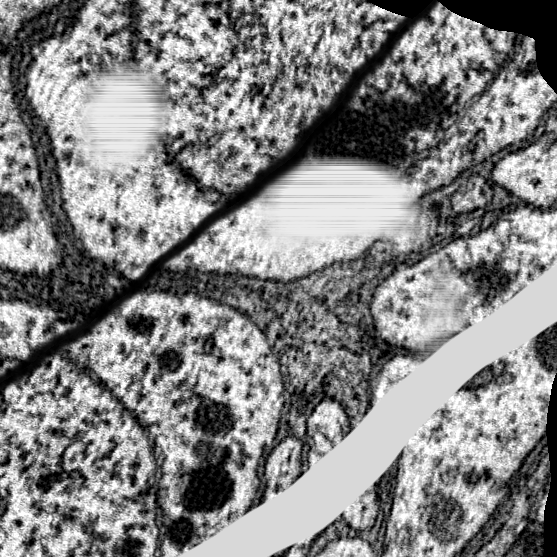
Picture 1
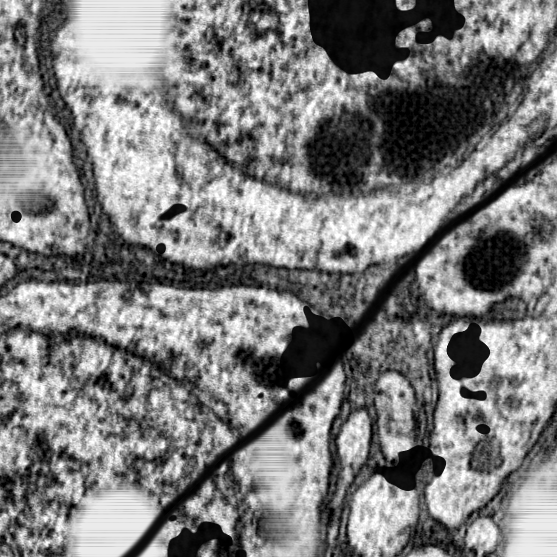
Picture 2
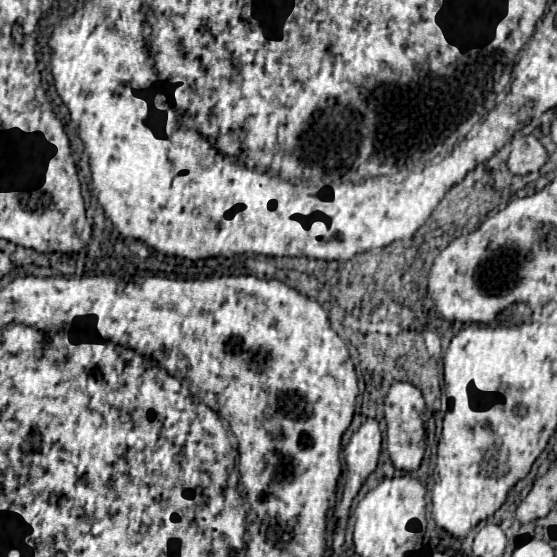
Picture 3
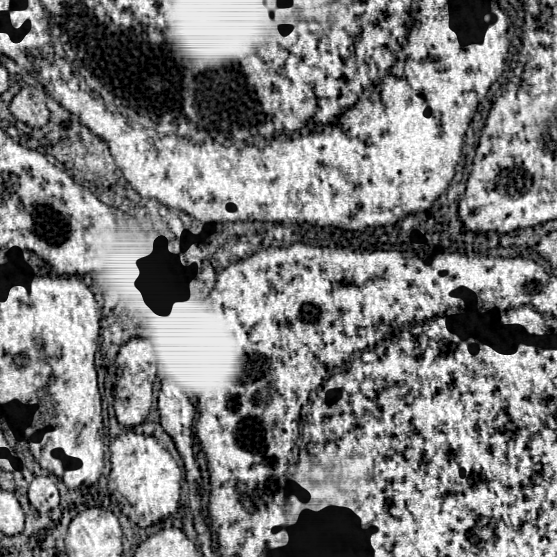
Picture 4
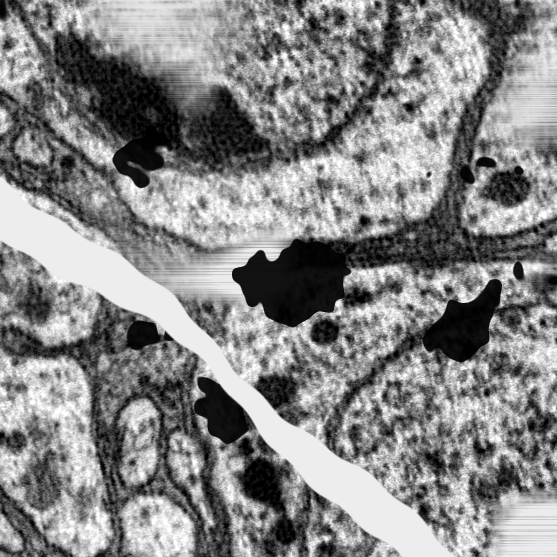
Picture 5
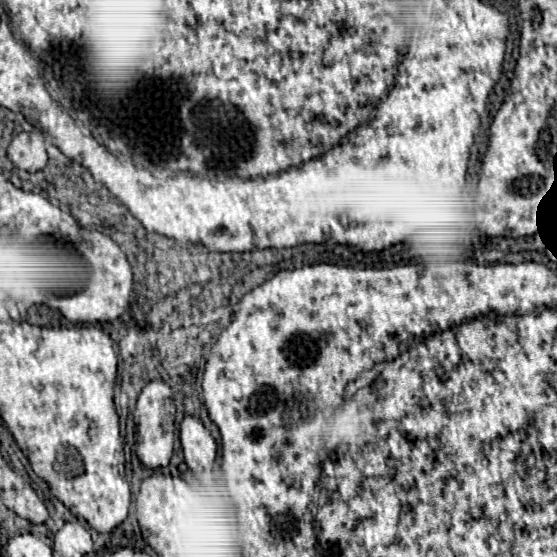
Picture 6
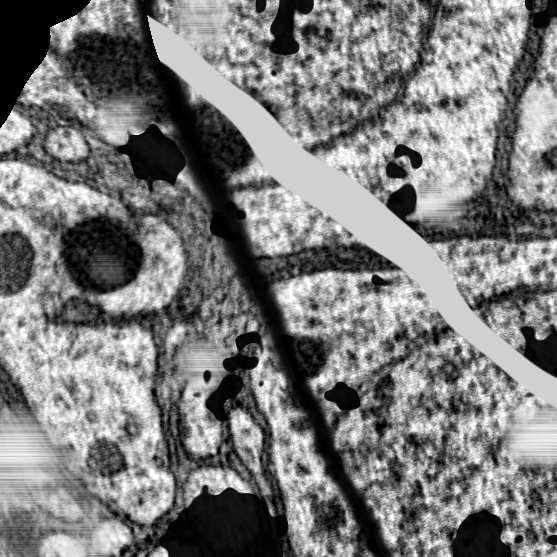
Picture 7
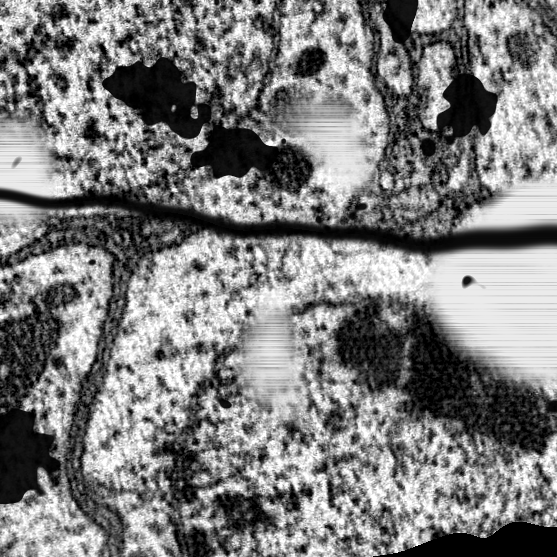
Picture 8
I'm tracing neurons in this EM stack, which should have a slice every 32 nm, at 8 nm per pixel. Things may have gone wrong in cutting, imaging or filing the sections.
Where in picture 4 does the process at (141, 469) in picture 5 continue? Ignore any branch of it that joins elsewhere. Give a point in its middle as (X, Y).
(138, 362)

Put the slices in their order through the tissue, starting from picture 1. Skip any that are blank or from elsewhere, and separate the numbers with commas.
1, 5, 4, 3, 2, 6, 7, 8

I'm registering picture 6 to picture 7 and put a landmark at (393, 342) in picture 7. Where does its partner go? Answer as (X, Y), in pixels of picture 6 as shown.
(385, 341)

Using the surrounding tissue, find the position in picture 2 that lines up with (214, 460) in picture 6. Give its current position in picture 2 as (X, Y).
(339, 456)

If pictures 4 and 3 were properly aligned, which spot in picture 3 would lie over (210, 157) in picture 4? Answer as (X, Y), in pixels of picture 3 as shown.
(343, 195)

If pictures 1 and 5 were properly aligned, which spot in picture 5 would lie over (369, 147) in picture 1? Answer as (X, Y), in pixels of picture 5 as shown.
(133, 111)

